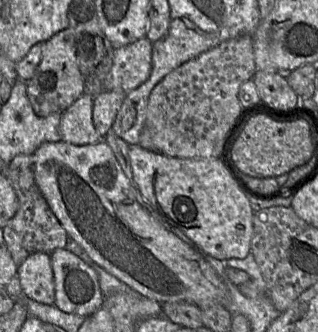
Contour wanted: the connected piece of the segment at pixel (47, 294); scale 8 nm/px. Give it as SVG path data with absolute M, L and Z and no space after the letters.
M35 252L30 254L17 268L23 297L45 305L53 305L55 300L54 277L50 254Z

